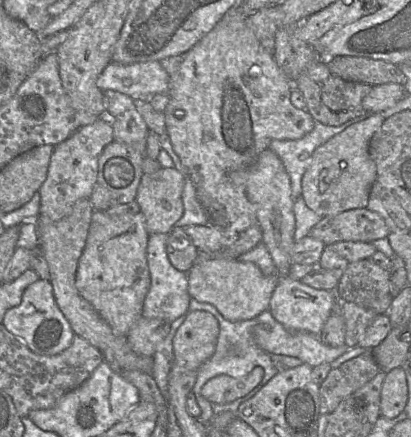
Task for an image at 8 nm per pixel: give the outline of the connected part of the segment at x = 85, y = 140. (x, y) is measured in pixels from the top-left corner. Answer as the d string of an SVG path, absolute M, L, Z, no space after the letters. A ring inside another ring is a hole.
M105 114L92 124L79 128L65 141L54 146L46 179L39 189L40 209L38 217L59 221L70 215L74 204L79 199L90 199L97 181L99 157L106 146L113 141L113 127Z

